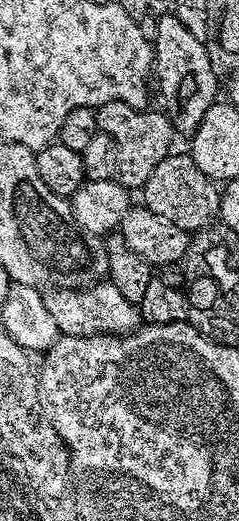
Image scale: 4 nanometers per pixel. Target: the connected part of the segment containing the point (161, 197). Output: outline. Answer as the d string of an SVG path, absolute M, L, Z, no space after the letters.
M171 153L166 156L156 169L152 169L152 177L140 188L141 202L156 217L165 217L172 225L180 225L188 233L202 230L215 222L219 214L220 187L196 167L188 153Z

